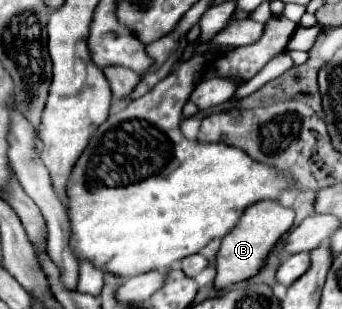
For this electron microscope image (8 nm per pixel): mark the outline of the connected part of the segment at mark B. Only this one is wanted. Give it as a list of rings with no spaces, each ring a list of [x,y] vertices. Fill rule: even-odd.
[[[263,199],[263,201],[247,207],[243,211],[239,223],[235,225],[235,229],[231,229],[231,233],[227,233],[221,241],[221,247],[219,247],[219,253],[217,253],[215,287],[223,289],[223,287],[239,283],[247,277],[253,277],[261,269],[261,265],[263,265],[267,253],[271,251],[271,247],[279,241],[279,237],[283,233],[287,233],[291,229],[293,219],[295,219],[293,209],[287,209],[287,207],[283,207],[283,205],[279,205],[277,201],[271,201],[271,199]]]

